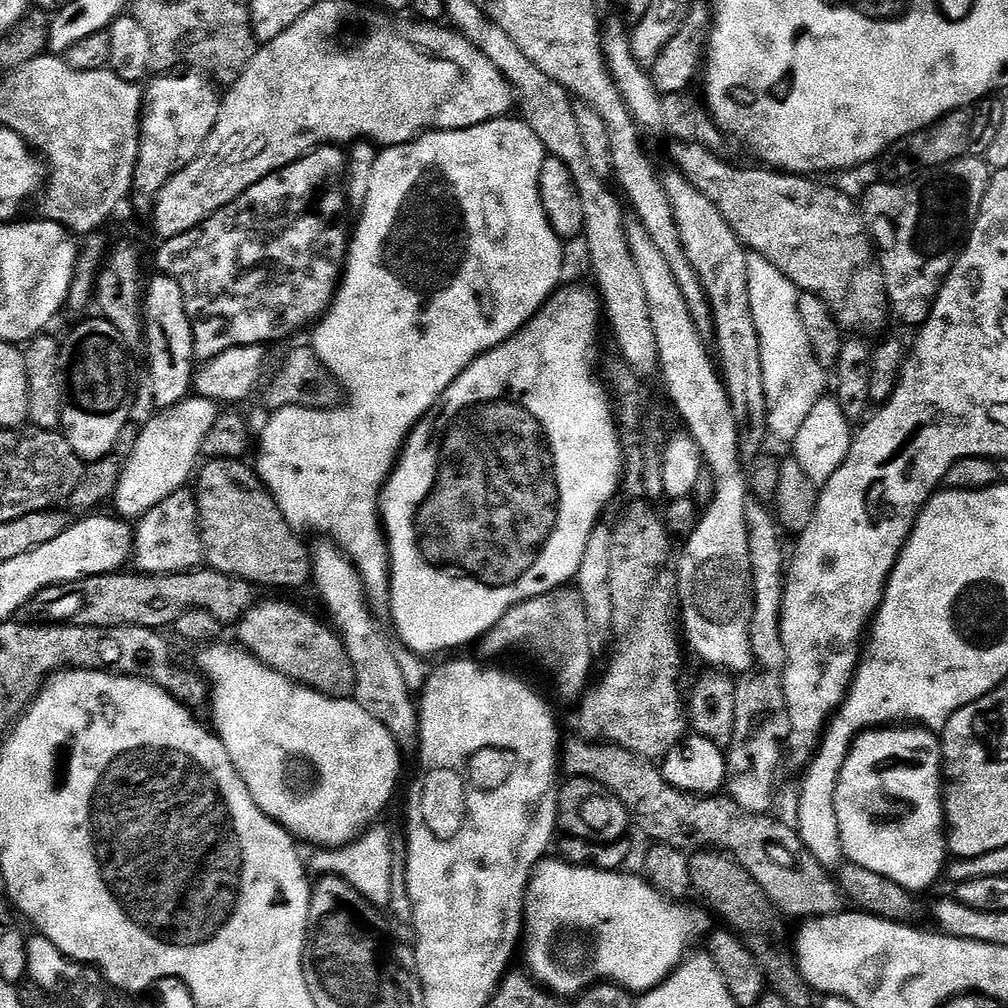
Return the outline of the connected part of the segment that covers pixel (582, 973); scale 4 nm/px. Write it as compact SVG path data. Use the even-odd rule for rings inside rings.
M545 858L533 868L532 879L528 882L528 891L524 893L522 956L524 952L524 960L528 963L526 968L532 979L547 989L547 991L561 998L569 998L568 996L576 998L585 989L591 988L591 986L601 982L620 985L632 994L643 994L651 988L656 988L685 959L686 953L689 951L687 948L691 946L692 939L699 932L705 931L704 933L707 933L709 931L709 913L707 911L704 912L696 913L694 909L687 908L684 902L670 902L669 897L659 892L653 884L649 884L643 875L637 874L637 876L631 876L628 870L590 868L587 866L568 864L565 860L559 858L553 858L553 860L551 858Z

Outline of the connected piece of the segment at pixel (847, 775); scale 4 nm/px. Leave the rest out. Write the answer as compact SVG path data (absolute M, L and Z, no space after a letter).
M876 726L871 730L860 733L848 749L848 757L836 777L836 786L832 793L834 810L838 814L838 830L840 841L844 847L844 855L849 861L888 878L890 882L897 883L911 894L919 894L923 888L928 888L935 882L945 869L944 856L946 857L946 821L944 818L944 802L942 799L942 744L935 731L923 726Z

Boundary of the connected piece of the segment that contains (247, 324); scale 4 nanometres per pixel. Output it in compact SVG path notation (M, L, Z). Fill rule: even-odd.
M321 146L314 148L301 160L295 160L293 164L279 168L266 178L262 178L254 186L250 186L237 200L215 212L210 219L203 220L197 228L186 230L159 245L161 248L156 252L156 264L160 268L157 269L165 276L173 276L178 282L178 286L182 286L186 310L194 330L194 350L197 361L212 360L218 354L238 346L246 346L247 344L264 346L267 345L267 340L284 340L291 332L296 332L299 328L306 327L305 329L307 329L309 325L319 321L320 317L328 311L328 306L332 303L333 295L342 279L342 269L346 263L350 243L349 233L347 231L344 233L344 228L340 225L340 215L344 212L345 172L346 156L339 147Z

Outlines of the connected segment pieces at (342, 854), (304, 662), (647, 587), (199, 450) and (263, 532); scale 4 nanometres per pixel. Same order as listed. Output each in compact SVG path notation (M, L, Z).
M380 822L373 824L341 848L317 847L313 851L316 853L307 857L307 867L317 877L337 876L350 882L350 886L354 886L354 890L363 894L377 910L384 910L392 900L392 836L382 825Z
M257 599L245 616L235 625L239 647L257 656L278 674L305 684L315 692L348 698L354 692L354 670L339 635L327 623L315 620L296 604L284 600Z
M647 499L636 500L624 512L624 517L617 522L616 528L611 529L612 545L610 546L610 598L614 606L614 615L612 617L612 628L614 631L614 641L609 649L608 664L602 678L595 684L589 687L589 690L581 697L578 712L579 732L585 739L595 740L597 742L616 744L620 748L628 749L636 756L645 757L653 762L659 761L665 753L667 753L680 740L683 740L686 733L689 731L690 724L686 719L686 700L682 695L680 697L680 644L682 648L682 632L678 627L678 608L674 603L674 588L671 583L664 584L664 567L668 564L668 559L672 556L672 544L670 533L664 527L664 521L661 513L656 512L647 504Z
M192 394L181 404L157 411L153 420L143 422L138 440L126 456L112 497L119 517L139 519L158 502L187 485L185 482L195 473L196 462L203 453L204 440L206 434L210 434L210 426L214 426L217 411L217 401Z
M209 459L204 469L195 473L194 495L200 519L200 540L204 544L204 559L207 567L227 576L247 580L253 586L265 584L268 588L300 588L310 580L310 548L299 540L292 525L286 522L276 500L260 483L255 467L244 465L243 459Z

